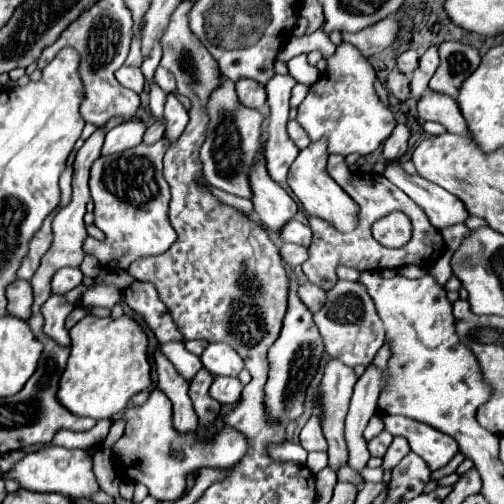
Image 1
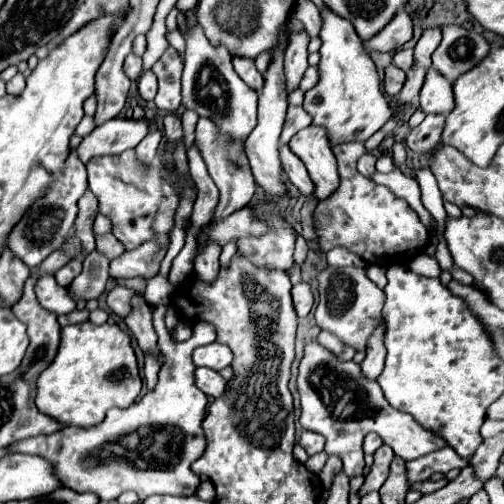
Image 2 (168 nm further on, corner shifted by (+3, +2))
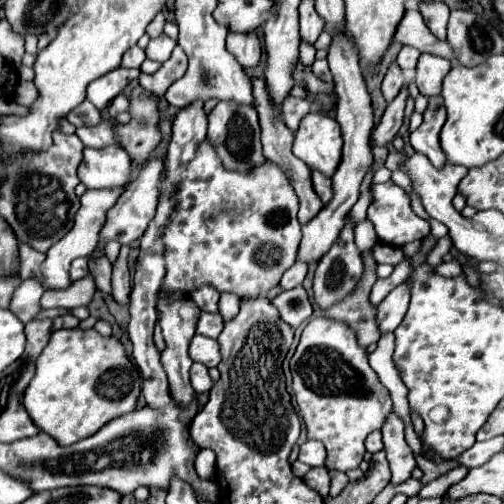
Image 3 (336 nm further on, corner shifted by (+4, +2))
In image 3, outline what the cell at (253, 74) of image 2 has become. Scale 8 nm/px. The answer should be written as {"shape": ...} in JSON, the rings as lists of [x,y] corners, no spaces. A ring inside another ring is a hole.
{"shape":[[[230,32],[228,34],[228,50],[236,56],[236,60],[242,66],[250,66],[256,68],[262,56],[262,46],[258,40],[256,32],[250,34],[240,34],[240,32]]]}

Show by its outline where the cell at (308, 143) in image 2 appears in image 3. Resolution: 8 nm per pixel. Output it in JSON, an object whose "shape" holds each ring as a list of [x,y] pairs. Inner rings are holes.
{"shape":[[[308,112],[306,118],[300,120],[294,134],[292,152],[304,160],[310,170],[332,176],[338,168],[342,152],[342,134],[338,122],[328,114]]]}

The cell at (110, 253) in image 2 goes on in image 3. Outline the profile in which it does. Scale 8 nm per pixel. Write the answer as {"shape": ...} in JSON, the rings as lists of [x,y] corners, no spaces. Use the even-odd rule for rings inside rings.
{"shape":[[[122,246],[116,262],[112,264],[112,296],[118,304],[128,304],[128,294],[130,294],[128,252],[130,252],[130,246]]]}

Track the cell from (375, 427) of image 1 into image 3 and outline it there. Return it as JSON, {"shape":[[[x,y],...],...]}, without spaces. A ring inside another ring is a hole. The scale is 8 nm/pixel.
{"shape":[[[330,470],[330,478],[332,478],[332,486],[330,486],[330,496],[338,496],[346,484],[348,484],[348,476],[338,472],[338,470]]]}

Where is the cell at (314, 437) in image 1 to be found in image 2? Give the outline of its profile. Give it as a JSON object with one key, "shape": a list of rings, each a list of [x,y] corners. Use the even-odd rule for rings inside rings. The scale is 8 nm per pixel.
{"shape":[[[303,430],[301,432],[301,438],[299,438],[299,446],[303,446],[305,452],[311,456],[311,454],[317,454],[317,452],[323,450],[325,438],[321,434],[311,432],[311,430]]]}

